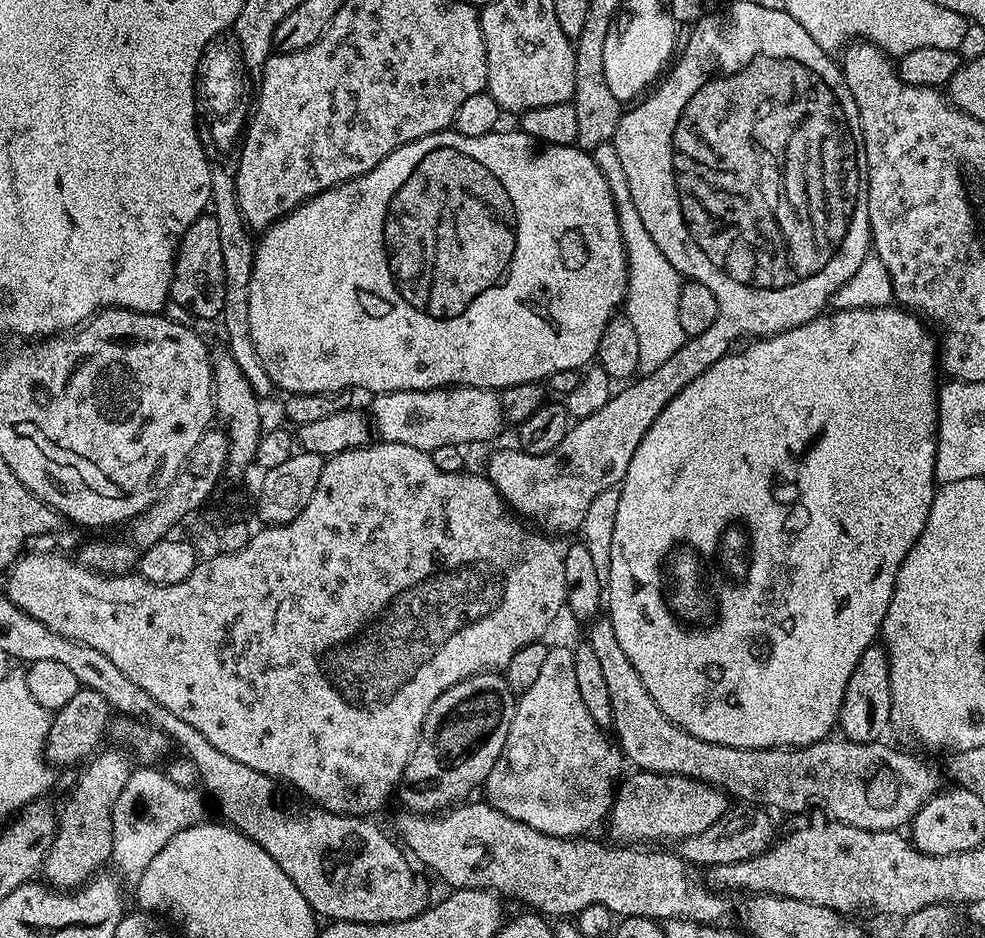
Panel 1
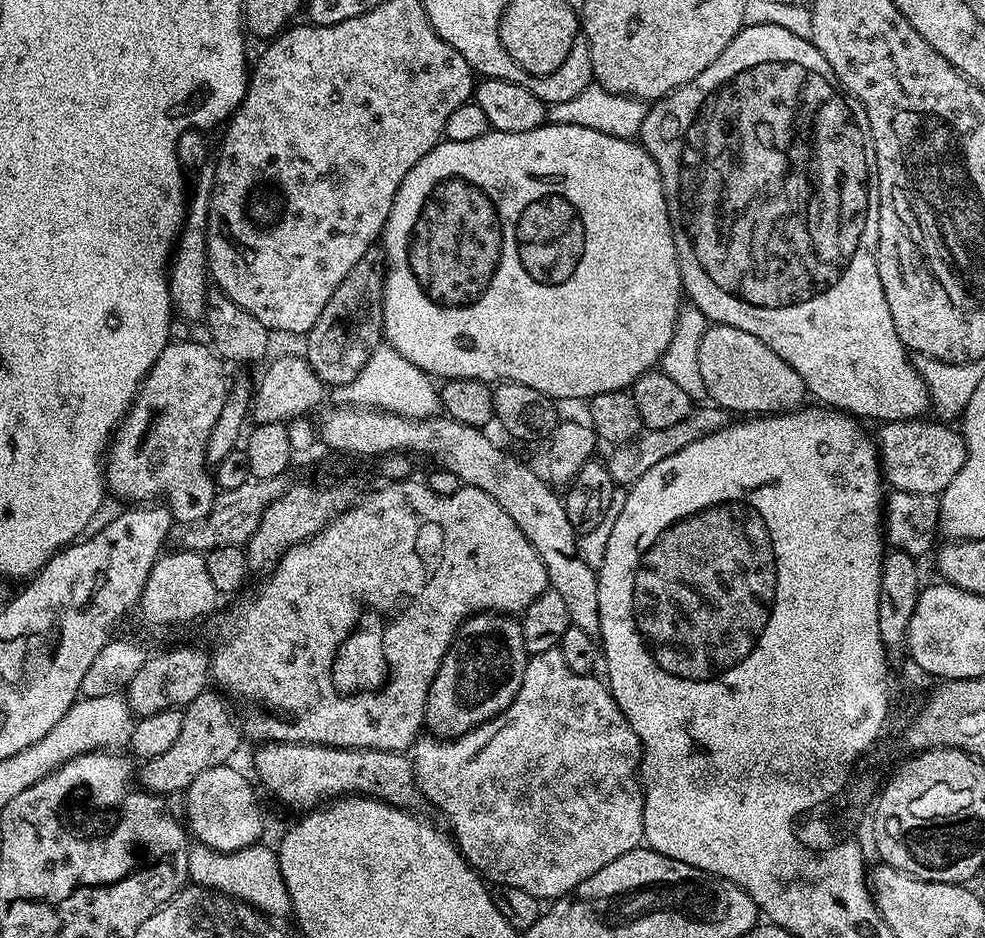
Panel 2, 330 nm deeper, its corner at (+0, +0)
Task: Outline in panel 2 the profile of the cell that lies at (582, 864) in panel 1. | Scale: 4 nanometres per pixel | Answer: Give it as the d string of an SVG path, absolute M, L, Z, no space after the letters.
M264 742L253 758L256 767L255 779L264 783L264 788L276 800L289 804L299 810L311 810L333 798L359 794L373 796L375 800L385 800L395 808L419 809L422 804L420 788L416 784L416 775L412 769L411 759L402 752L387 752L373 748L331 748L325 744L281 744L279 742Z

